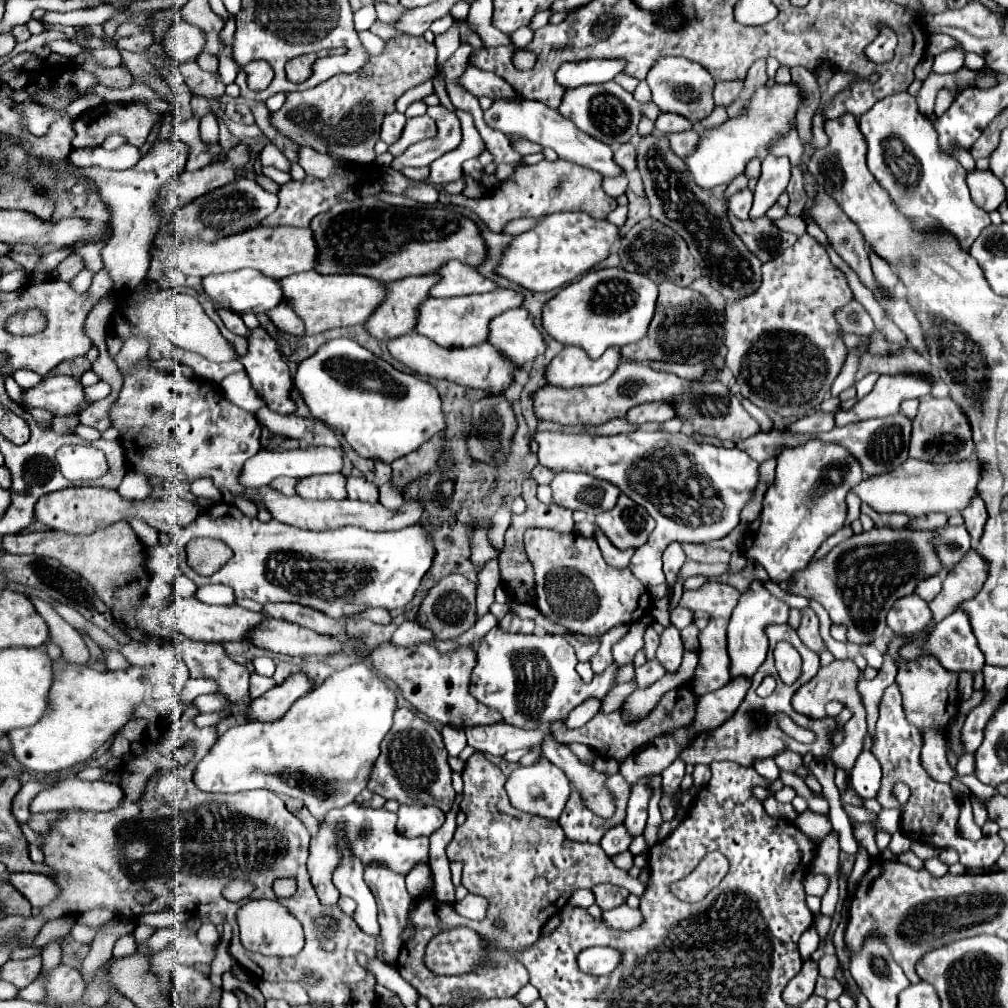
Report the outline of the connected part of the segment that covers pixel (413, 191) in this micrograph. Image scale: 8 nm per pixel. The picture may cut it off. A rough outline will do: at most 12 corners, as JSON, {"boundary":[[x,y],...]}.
{"boundary":[[431,185],[411,187],[405,196],[425,205],[438,201]]}

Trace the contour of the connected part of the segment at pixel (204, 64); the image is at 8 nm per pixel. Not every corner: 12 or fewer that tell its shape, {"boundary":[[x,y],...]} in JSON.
{"boundary":[[208,51],[196,59],[204,71],[216,73],[218,59]]}

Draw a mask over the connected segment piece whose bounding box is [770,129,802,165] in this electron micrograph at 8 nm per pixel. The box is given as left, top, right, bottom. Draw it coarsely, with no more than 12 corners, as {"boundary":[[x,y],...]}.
{"boundary":[[790,131],[770,153],[786,155],[792,165],[802,165],[802,141]]}

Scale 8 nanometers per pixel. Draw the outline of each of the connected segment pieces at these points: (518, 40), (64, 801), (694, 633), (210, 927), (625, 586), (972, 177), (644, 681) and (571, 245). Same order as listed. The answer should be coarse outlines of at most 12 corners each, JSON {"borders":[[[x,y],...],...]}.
{"borders":[[[524,26],[510,35],[517,47],[527,46],[533,39],[534,31]],[[66,777],[32,799],[32,813],[110,811],[116,783]],[[694,623],[680,631],[686,651],[698,655],[698,627]],[[204,921],[197,932],[200,943],[213,945],[220,938],[216,926]],[[530,529],[536,607],[600,637],[648,589],[578,533]],[[990,169],[968,171],[974,203],[994,211],[1006,187]],[[650,659],[636,669],[638,687],[652,685],[666,669],[658,659]],[[554,213],[494,273],[546,293],[604,261],[618,227]]]}

